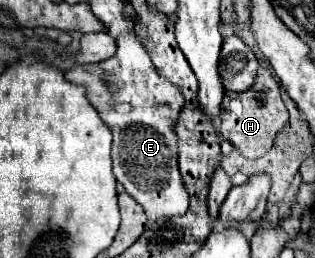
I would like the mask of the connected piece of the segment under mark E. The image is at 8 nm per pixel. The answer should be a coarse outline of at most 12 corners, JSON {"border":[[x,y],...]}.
{"border":[[132,33],[74,65],[148,221],[184,215],[184,95]]}

